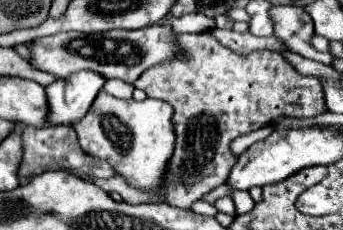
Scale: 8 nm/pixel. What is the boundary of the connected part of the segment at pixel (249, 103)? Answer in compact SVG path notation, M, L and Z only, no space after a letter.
M210 33L198 35L178 35L176 43L182 49L182 55L164 61L146 69L136 81L134 87L146 91L148 97L166 101L172 105L172 125L176 131L176 149L166 173L164 181L164 201L168 205L188 209L201 199L204 193L226 183L237 157L230 150L232 139L258 130L266 125L276 123L279 117L309 118L316 117L325 109L324 89L322 83L314 77L304 77L296 73L296 69L274 51L254 51L250 55L238 55L232 49L220 45Z

